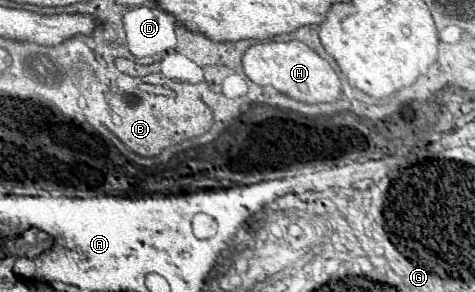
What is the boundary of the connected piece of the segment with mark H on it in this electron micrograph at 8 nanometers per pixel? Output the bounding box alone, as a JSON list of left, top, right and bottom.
[243,40,341,104]

